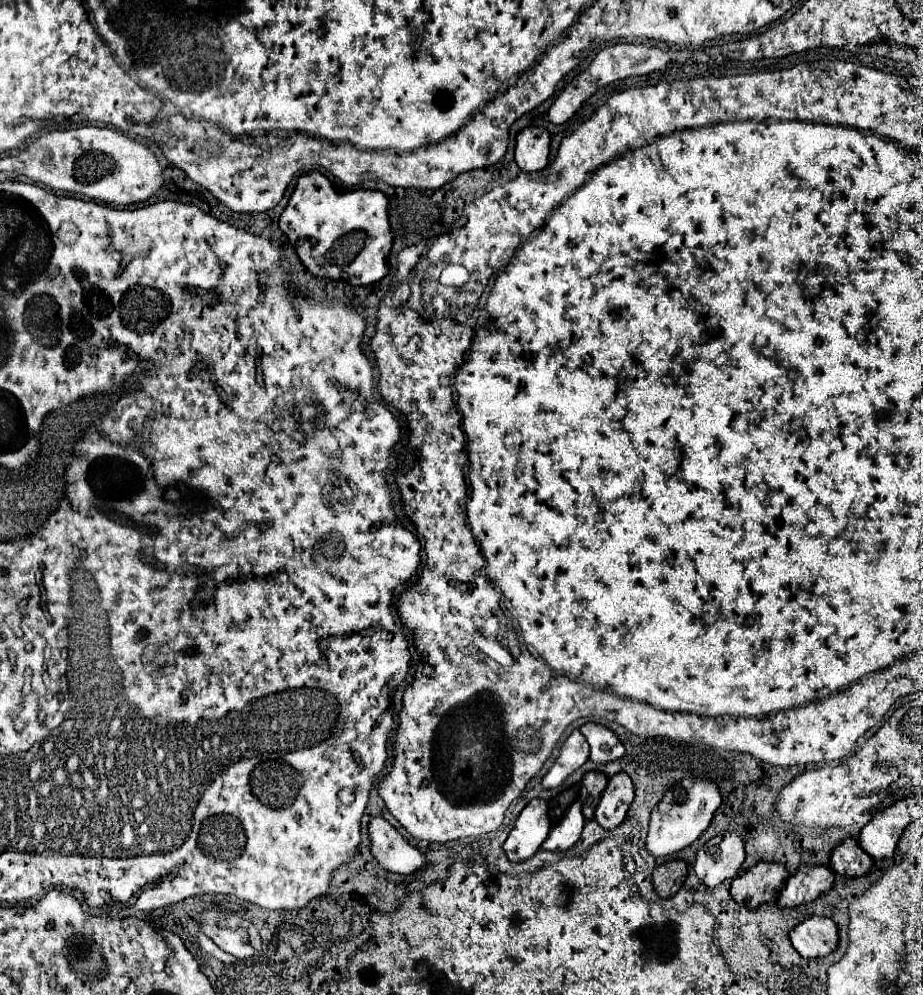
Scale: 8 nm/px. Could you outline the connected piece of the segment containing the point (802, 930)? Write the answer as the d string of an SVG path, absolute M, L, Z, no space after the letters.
M810 917L790 933L794 949L804 959L822 959L838 945L838 927L828 917Z

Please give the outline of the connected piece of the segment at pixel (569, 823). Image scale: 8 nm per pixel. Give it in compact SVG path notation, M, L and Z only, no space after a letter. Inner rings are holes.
M576 801L564 819L550 829L550 835L546 837L542 849L546 851L566 851L570 849L578 839L584 829L584 815L582 815L582 803Z

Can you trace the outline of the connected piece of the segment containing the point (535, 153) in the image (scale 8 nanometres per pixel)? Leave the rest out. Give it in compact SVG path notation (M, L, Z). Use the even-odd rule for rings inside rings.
M528 127L522 129L516 137L514 161L526 173L540 171L548 163L548 151L550 151L550 133L540 127Z

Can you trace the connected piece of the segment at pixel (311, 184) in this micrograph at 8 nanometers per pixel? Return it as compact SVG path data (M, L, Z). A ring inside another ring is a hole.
M320 171L302 175L280 215L280 229L294 243L302 265L320 279L346 281L350 285L370 285L388 273L386 257L392 249L392 231L388 223L388 199L380 191L338 191ZM336 243L336 249L332 249ZM310 253L312 259L306 259ZM330 255L332 261L324 261Z

